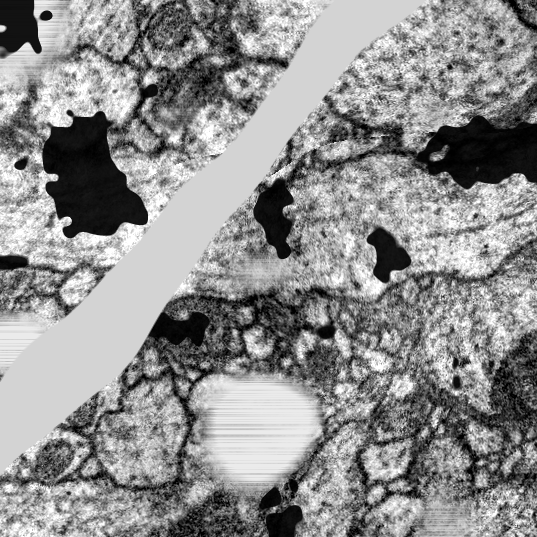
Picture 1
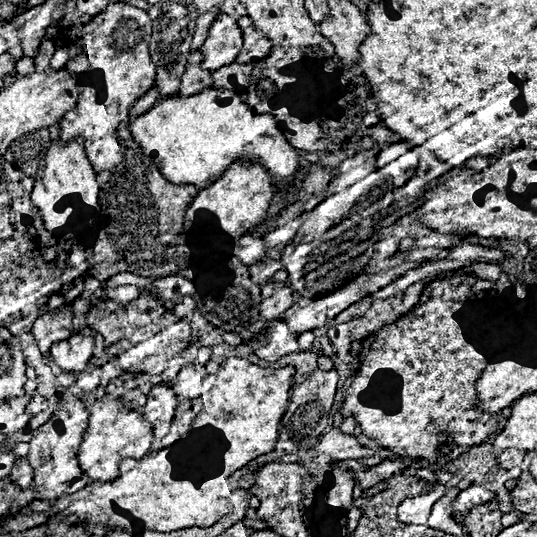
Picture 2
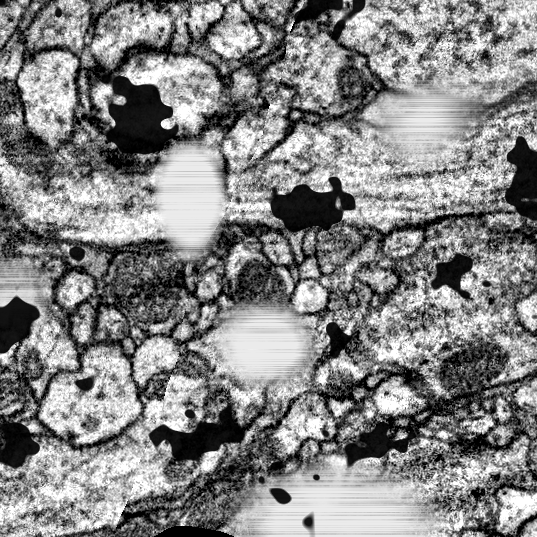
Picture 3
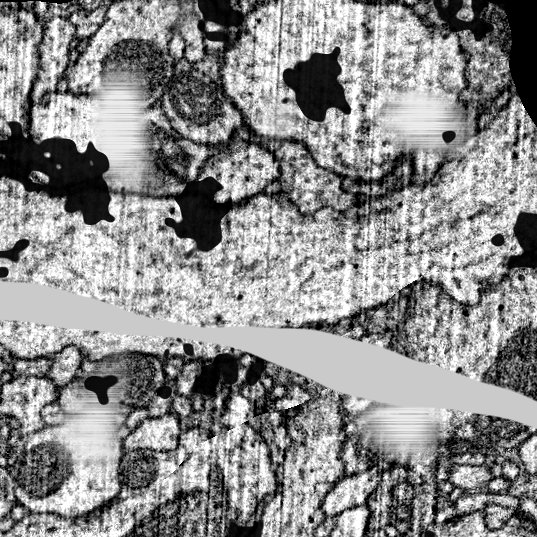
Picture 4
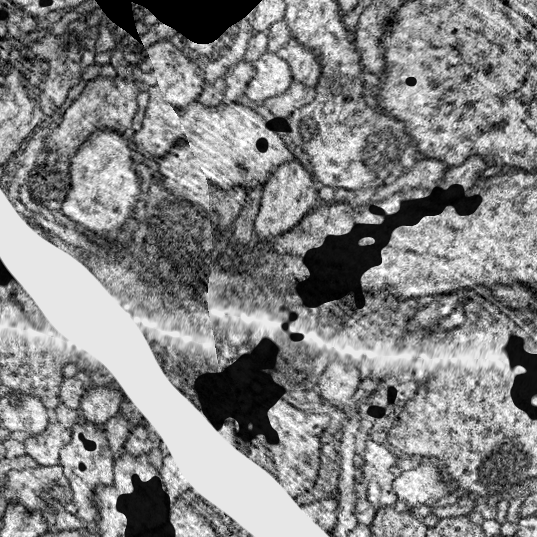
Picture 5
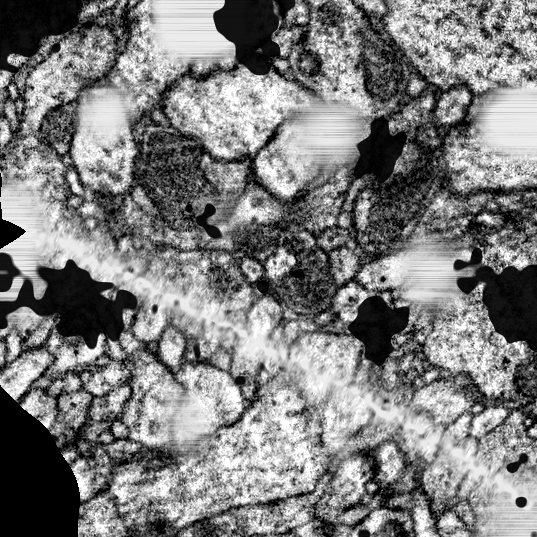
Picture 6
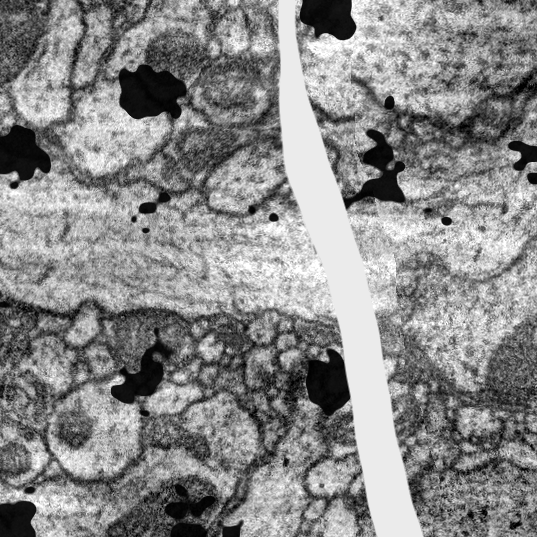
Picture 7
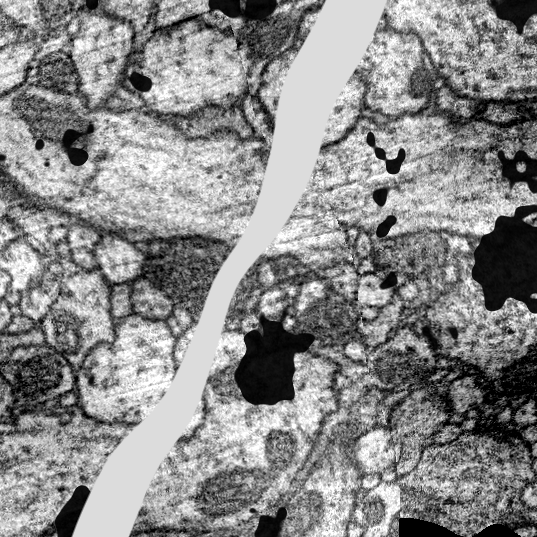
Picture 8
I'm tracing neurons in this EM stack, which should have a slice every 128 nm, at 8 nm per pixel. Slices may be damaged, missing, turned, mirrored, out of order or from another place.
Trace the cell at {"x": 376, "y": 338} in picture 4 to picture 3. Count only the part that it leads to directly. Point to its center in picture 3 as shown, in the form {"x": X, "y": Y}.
{"x": 309, "y": 297}

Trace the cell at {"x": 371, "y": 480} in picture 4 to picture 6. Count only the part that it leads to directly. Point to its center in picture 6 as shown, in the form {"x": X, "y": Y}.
{"x": 348, "y": 487}

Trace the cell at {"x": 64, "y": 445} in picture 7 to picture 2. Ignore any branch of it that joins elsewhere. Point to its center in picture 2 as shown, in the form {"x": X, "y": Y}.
{"x": 116, "y": 432}

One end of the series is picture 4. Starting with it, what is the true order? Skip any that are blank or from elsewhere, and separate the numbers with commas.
4, 7, 1, 8, 3, 5, 6, 2

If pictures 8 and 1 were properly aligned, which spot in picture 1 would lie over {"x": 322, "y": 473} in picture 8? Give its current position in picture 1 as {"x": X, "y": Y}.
{"x": 304, "y": 496}

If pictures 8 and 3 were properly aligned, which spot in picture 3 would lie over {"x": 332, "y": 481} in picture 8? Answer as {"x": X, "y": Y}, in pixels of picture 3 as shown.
{"x": 268, "y": 445}

